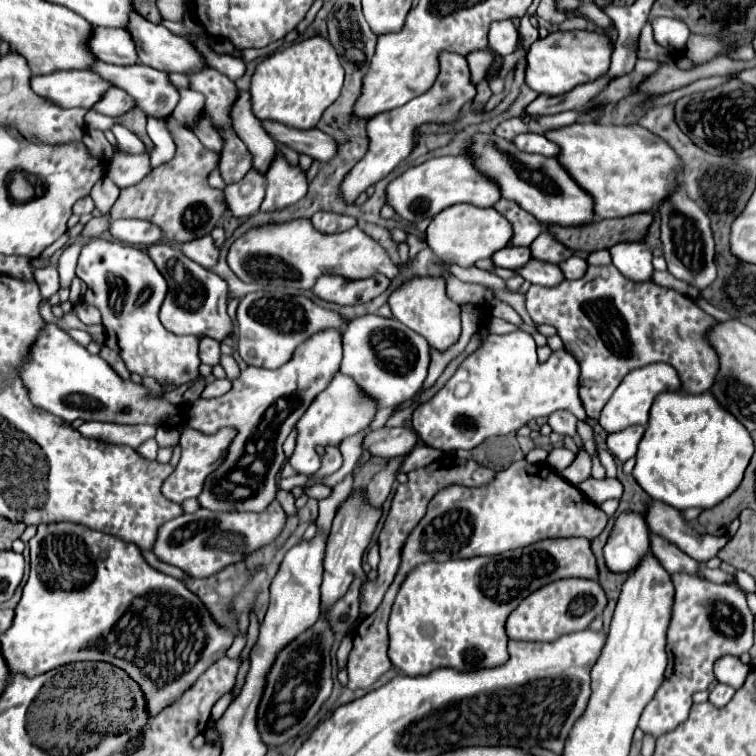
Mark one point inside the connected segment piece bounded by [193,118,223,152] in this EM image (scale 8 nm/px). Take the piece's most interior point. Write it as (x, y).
(207, 134)

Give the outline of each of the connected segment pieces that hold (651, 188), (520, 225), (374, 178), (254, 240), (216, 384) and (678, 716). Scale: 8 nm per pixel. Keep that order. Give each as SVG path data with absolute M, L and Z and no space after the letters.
M575 122L545 132L545 136L561 146L559 162L563 162L571 178L591 196L595 196L597 218L625 218L633 214L653 212L679 186L683 172L681 156L659 136L639 124L603 126L591 122Z
M499 200L499 204L495 204L495 210L501 212L513 226L513 240L511 244L515 246L529 246L535 236L539 236L543 232L543 224L539 224L539 220L535 220L535 216L531 216L529 212L525 212L523 208L519 208L519 204L515 204L513 200Z
M441 52L439 54L439 74L435 84L431 86L429 92L417 96L415 100L409 100L407 104L383 112L375 118L371 118L367 122L367 138L369 138L369 148L367 154L355 164L355 168L347 174L345 182L343 182L343 196L347 202L353 202L363 190L367 190L371 184L379 182L381 178L385 178L393 168L397 168L403 160L407 160L407 156L413 152L413 148L417 146L415 142L415 132L423 126L423 124L451 124L459 118L461 108L473 100L477 96L477 88L471 82L471 74L469 74L469 66L467 60L461 54L455 52Z
M309 218L247 230L231 244L227 252L227 264L233 274L247 284L287 286L297 290L311 290L321 274L339 274L351 280L367 278L371 272L383 272L389 278L397 276L397 266L389 260L387 252L361 228L353 226L345 232L323 234L313 228Z
M227 378L225 380L211 380L211 382L207 382L201 398L219 398L229 390L231 390L231 382Z
M673 574L675 584L675 604L673 604L673 618L669 624L669 668L665 672L665 682L655 694L655 698L647 704L641 714L638 727L644 734L651 734L655 738L673 730L677 724L687 720L689 708L693 704L691 696L699 690L707 690L713 676L713 664L723 654L741 656L749 652L753 646L753 622L751 610L747 606L745 594L735 584L713 584L699 576L691 574Z

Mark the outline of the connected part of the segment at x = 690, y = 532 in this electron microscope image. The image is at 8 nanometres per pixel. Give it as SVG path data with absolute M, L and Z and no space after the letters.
M653 500L649 512L645 514L645 520L649 524L649 530L657 536L663 536L667 542L681 548L685 554L689 554L693 560L707 562L709 558L715 558L719 550L727 544L725 536L711 536L711 534L699 534L697 530L689 528L687 522L681 518L681 512Z

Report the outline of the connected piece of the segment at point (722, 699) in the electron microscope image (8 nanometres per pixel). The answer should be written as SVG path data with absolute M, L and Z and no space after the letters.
M717 684L709 694L709 702L715 706L725 706L733 698L733 694L735 694L735 688L727 684Z

